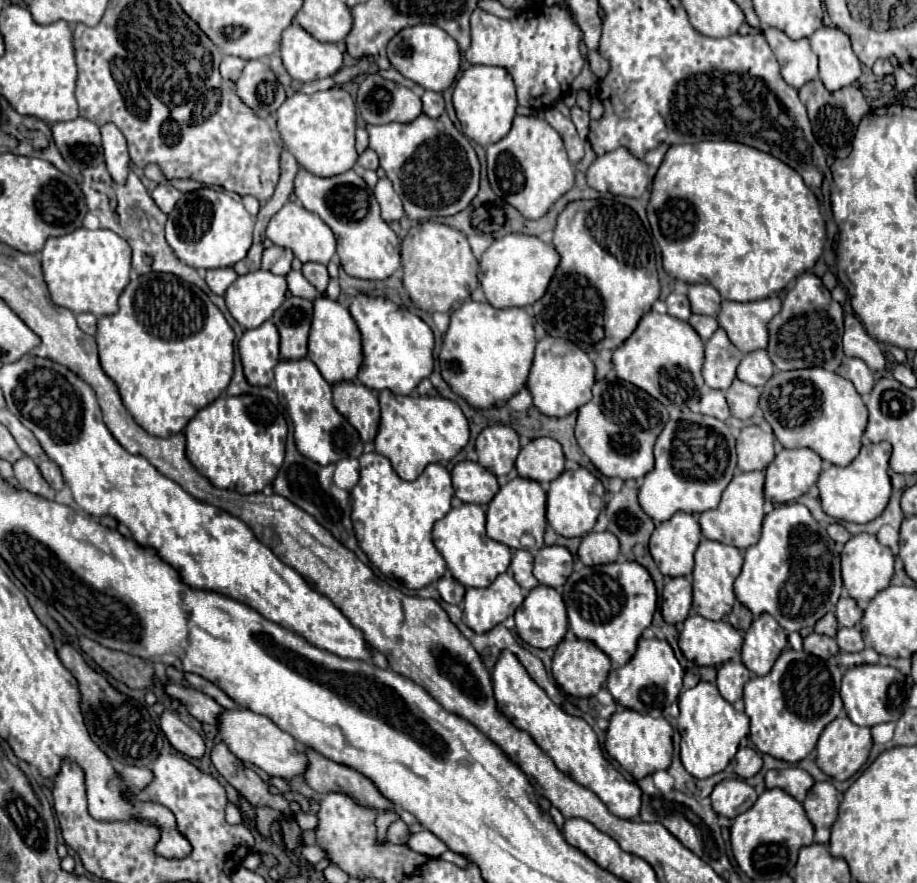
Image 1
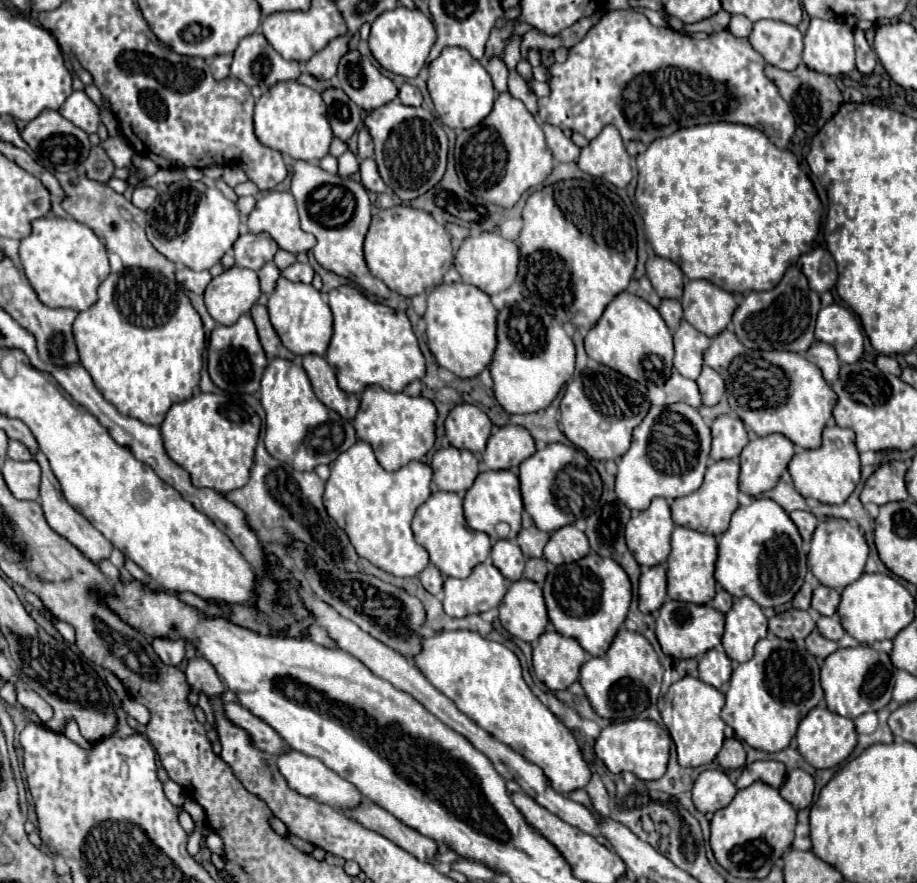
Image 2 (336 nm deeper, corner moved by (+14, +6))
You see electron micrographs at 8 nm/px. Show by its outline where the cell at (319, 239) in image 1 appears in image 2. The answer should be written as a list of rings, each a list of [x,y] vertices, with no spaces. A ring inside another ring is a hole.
[[[266,193],[258,199],[246,225],[250,233],[270,233],[278,247],[290,253],[310,251],[316,245],[316,237],[300,229],[296,203],[290,193]]]

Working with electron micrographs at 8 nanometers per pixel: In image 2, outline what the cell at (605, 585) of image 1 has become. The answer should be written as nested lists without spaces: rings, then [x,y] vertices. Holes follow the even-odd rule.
[[[596,553],[570,565],[550,567],[542,591],[554,629],[576,639],[592,657],[600,657],[608,651],[616,631],[626,619],[632,599],[632,585],[626,571],[614,559],[604,559]]]

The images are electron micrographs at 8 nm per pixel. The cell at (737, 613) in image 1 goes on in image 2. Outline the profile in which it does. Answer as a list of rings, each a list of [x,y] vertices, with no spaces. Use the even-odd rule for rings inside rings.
[[[718,589],[716,597],[712,599],[712,607],[716,607],[716,611],[720,611],[720,613],[728,613],[732,607],[732,601],[734,601],[732,595],[728,595],[724,589]]]

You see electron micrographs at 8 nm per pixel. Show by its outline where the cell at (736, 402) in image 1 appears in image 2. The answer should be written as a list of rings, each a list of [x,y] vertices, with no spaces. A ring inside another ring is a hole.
[[[704,365],[702,375],[696,379],[696,383],[700,387],[704,405],[718,405],[720,403],[724,391],[726,391],[726,383],[724,383],[724,379],[712,367]]]

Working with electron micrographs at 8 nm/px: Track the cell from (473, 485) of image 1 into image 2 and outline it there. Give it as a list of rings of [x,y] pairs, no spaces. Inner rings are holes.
[[[456,447],[436,451],[432,459],[434,483],[442,491],[464,493],[472,487],[474,479],[478,477],[478,461],[470,451],[460,451]]]

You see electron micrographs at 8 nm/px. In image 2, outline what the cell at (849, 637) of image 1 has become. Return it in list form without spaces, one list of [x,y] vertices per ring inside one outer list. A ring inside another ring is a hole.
[[[832,615],[832,617],[820,617],[818,619],[818,631],[832,641],[840,641],[844,635],[844,629],[840,625],[840,617]]]

